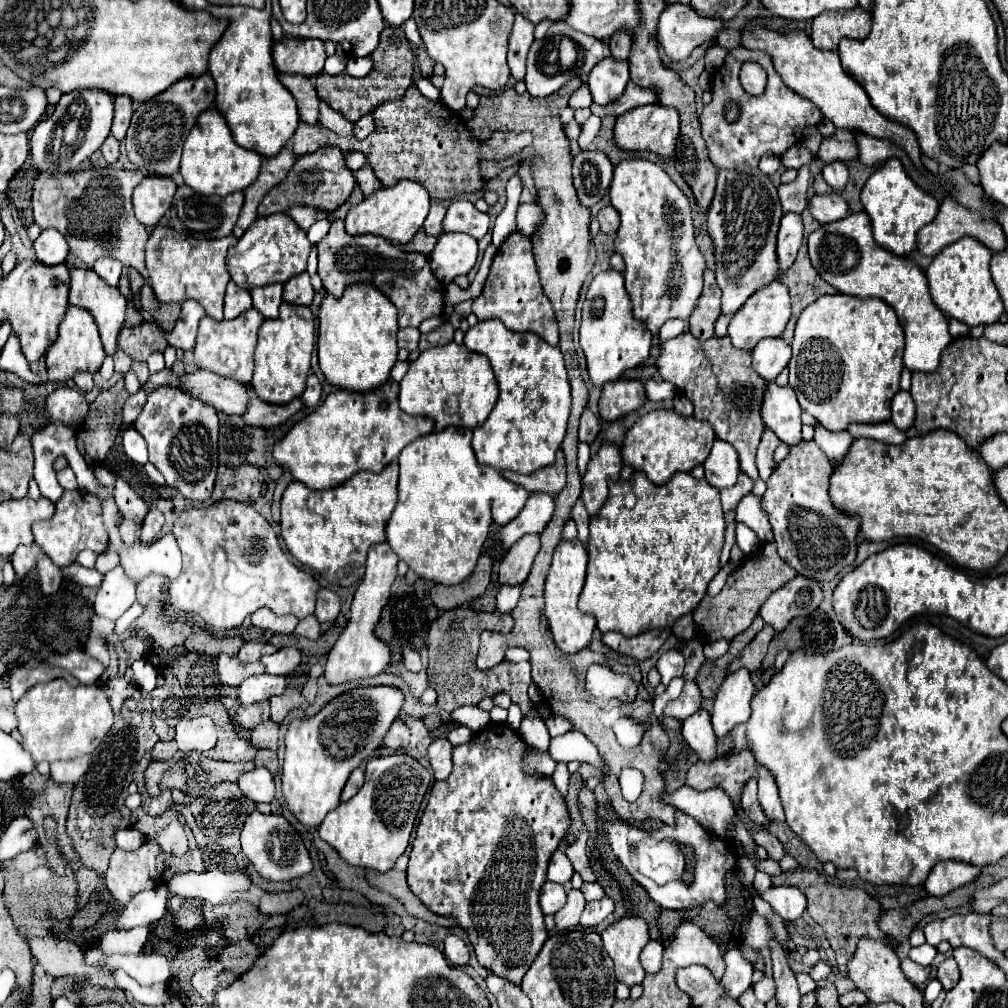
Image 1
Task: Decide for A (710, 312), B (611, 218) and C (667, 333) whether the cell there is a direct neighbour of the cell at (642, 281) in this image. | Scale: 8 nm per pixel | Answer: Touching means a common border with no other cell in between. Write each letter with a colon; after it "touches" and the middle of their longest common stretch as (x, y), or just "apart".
A: touches (698, 296)
B: touches (619, 216)
C: touches (671, 319)

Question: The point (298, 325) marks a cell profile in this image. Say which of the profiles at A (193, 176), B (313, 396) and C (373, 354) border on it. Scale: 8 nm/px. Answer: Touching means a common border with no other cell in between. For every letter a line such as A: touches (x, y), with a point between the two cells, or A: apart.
A: apart
B: touches (305, 385)
C: touches (316, 330)

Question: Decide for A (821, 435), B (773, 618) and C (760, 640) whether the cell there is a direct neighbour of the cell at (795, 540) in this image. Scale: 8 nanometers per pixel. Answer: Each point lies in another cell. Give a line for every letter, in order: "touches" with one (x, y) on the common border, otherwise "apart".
A: touches (820, 449)
B: touches (809, 579)
C: apart

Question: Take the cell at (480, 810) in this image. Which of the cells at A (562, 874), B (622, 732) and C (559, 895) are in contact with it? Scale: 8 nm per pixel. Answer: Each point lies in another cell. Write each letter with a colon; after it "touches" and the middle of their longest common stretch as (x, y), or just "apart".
A: touches (548, 862)
B: apart
C: touches (538, 898)

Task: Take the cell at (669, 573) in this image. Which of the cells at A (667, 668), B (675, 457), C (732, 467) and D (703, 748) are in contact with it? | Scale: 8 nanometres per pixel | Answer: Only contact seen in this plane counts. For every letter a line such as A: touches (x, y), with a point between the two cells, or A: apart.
A: apart
B: touches (663, 483)
C: touches (711, 485)
D: apart

